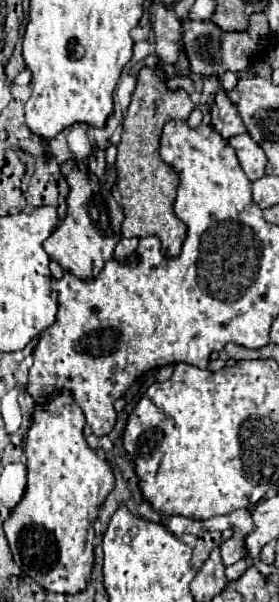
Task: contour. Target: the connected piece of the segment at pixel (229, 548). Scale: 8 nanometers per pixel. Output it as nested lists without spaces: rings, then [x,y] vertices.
[[[234,530],[234,536],[230,540],[226,540],[226,542],[220,544],[220,554],[222,554],[224,566],[230,566],[230,564],[238,562],[240,558],[244,558],[244,554],[242,554],[242,540],[244,538],[246,538],[244,532]]]

